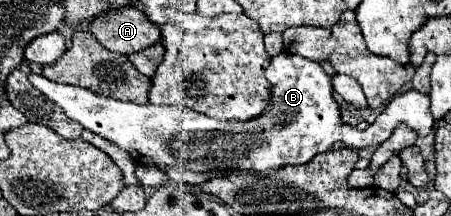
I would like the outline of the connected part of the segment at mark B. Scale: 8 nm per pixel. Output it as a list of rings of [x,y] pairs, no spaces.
[[[281,52],[271,60],[265,72],[273,86],[271,106],[259,118],[249,122],[239,120],[215,120],[201,116],[183,106],[153,106],[133,104],[95,94],[89,88],[65,86],[51,82],[45,76],[29,74],[29,82],[41,90],[47,98],[63,108],[63,112],[79,122],[85,130],[107,138],[121,150],[129,152],[137,164],[147,166],[185,166],[193,172],[267,172],[291,164],[307,164],[319,152],[331,150],[335,142],[343,142],[349,148],[361,150],[373,144],[383,144],[399,124],[407,124],[427,136],[433,128],[433,116],[429,112],[429,96],[415,88],[395,96],[389,106],[379,114],[375,124],[367,130],[357,130],[341,122],[339,106],[333,100],[331,76],[327,76],[319,62],[305,56]]]

